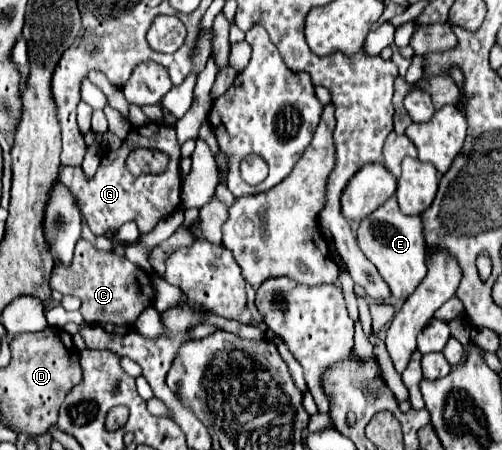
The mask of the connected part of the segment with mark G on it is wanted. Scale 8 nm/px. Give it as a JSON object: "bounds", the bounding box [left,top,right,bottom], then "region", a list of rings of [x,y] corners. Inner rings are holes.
{"bounds":[60,121,180,235],"region":[[[150,121],[134,129],[134,135],[140,137],[140,143],[134,143],[134,147],[156,149],[170,157],[164,173],[140,177],[130,175],[130,171],[126,169],[126,157],[132,153],[132,135],[128,135],[118,149],[108,149],[102,153],[100,167],[92,181],[86,179],[80,166],[66,166],[60,171],[60,181],[72,191],[72,195],[76,195],[76,203],[80,203],[82,215],[96,235],[104,235],[108,229],[118,229],[126,221],[136,221],[140,225],[140,233],[146,235],[156,227],[160,219],[168,217],[180,205],[180,145],[176,141],[174,127]]]}

